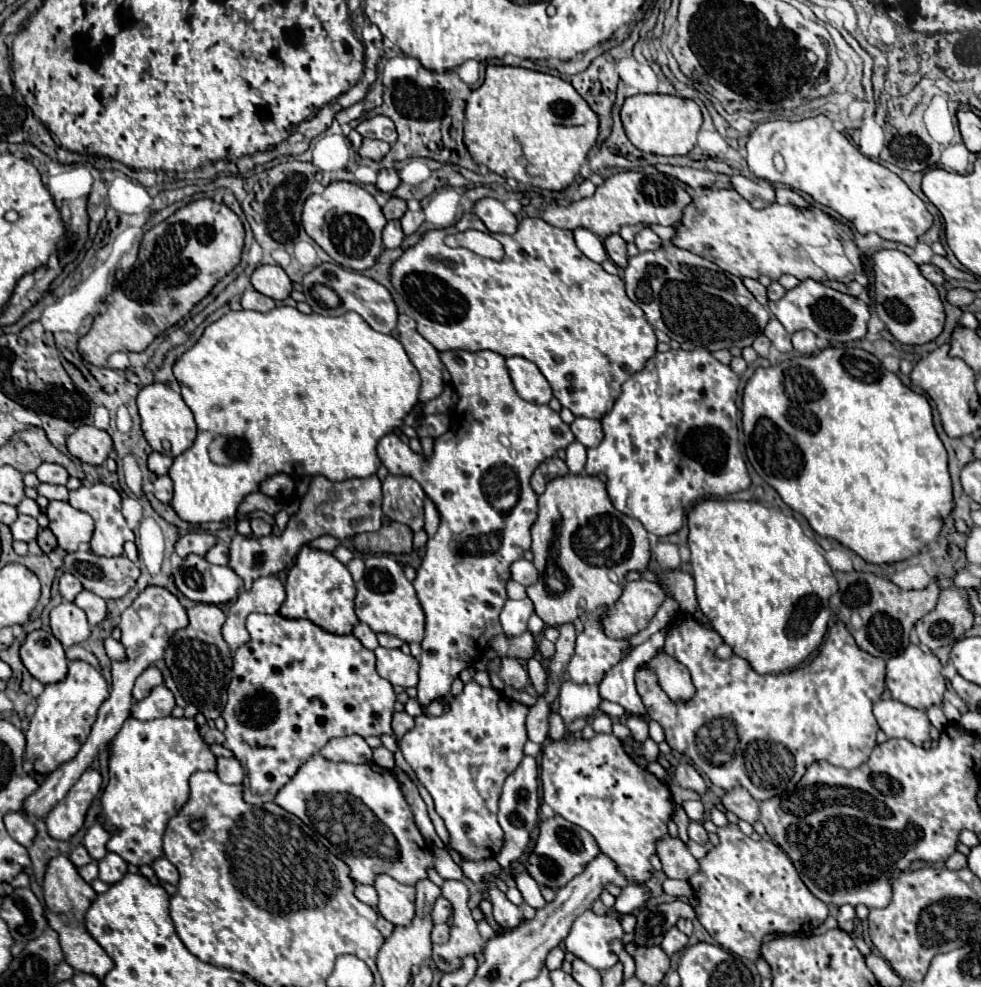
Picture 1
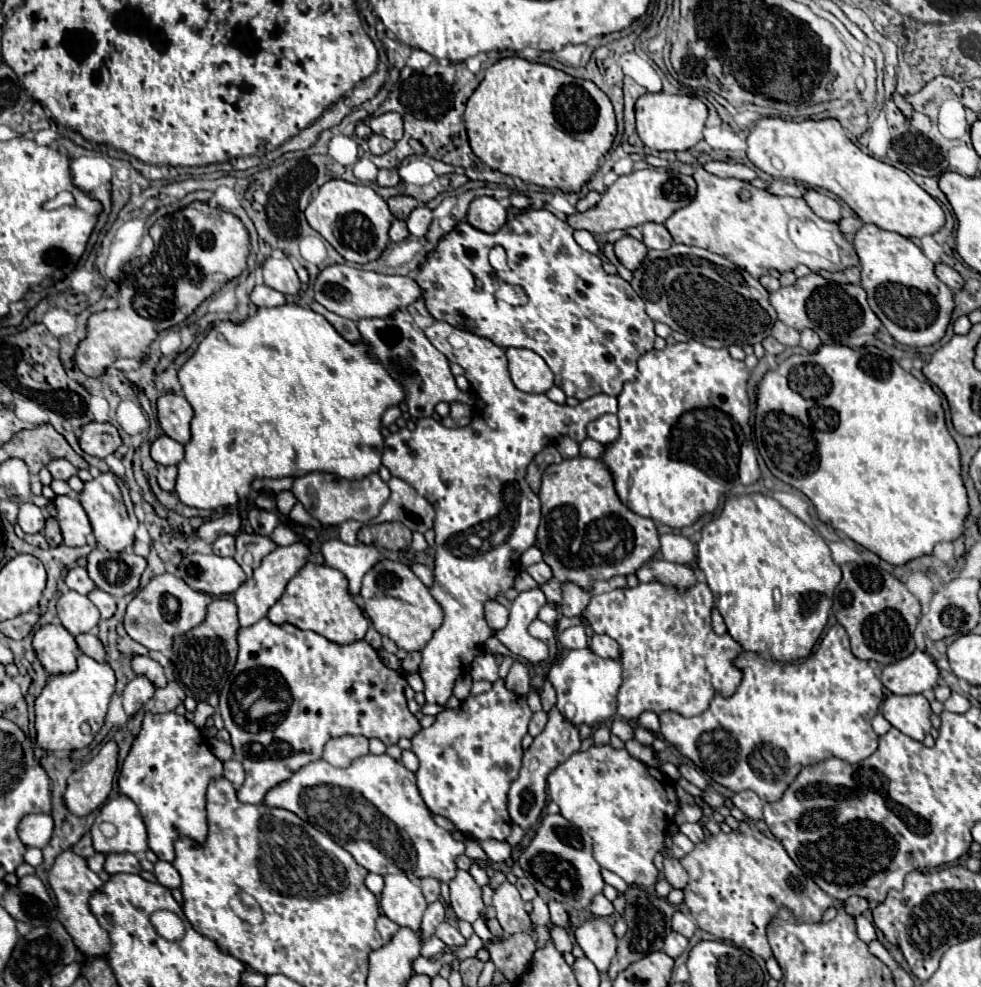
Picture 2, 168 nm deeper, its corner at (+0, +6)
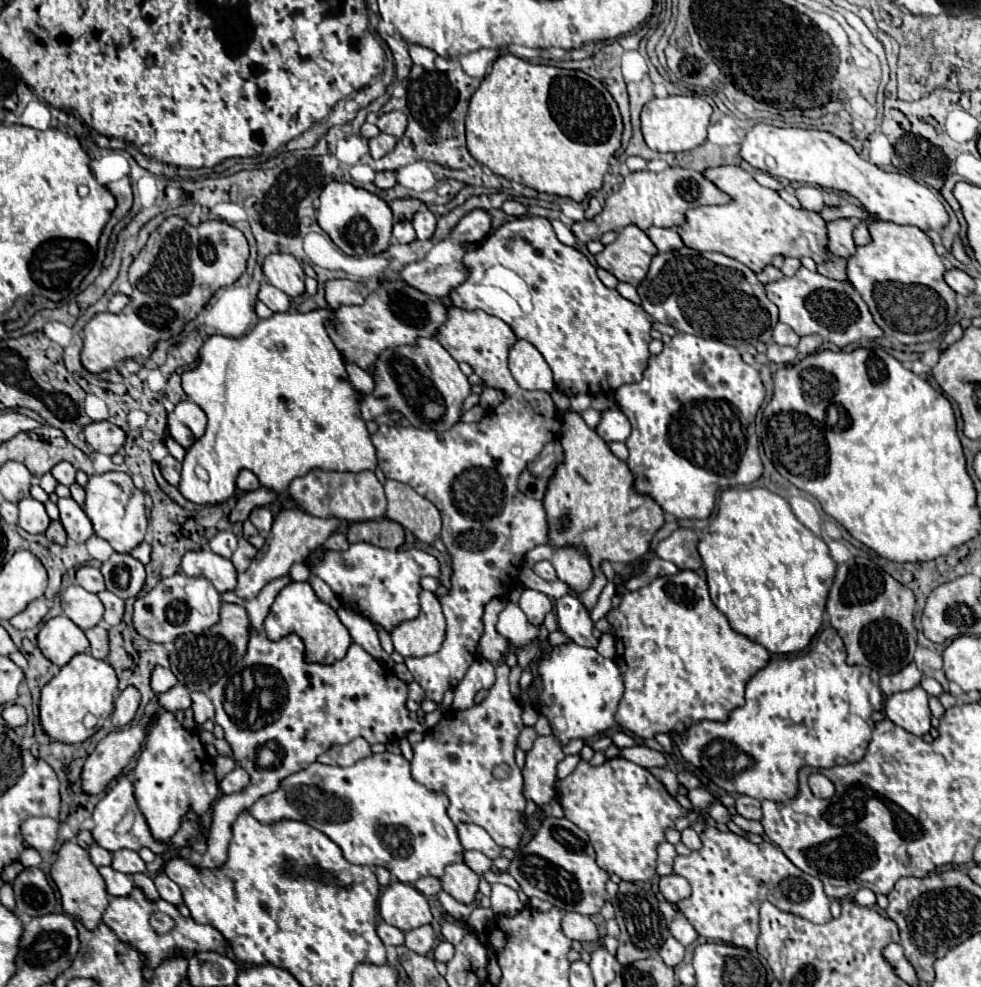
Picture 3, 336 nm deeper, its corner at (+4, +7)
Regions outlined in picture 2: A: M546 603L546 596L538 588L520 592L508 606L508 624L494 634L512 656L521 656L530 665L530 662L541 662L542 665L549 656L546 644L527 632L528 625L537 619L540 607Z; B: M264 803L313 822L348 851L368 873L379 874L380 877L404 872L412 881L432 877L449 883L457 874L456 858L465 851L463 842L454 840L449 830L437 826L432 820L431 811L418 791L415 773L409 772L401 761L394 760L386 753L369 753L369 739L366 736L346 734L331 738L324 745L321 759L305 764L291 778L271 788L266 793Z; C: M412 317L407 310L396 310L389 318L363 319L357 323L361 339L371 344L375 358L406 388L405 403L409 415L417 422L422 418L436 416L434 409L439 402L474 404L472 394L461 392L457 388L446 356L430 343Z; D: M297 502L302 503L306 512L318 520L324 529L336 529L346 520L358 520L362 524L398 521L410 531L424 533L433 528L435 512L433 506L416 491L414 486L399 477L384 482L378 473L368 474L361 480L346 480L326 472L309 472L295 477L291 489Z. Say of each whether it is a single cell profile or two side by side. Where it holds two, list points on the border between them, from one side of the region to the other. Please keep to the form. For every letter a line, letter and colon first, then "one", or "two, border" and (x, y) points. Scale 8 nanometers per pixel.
A: one
B: two, border (369, 753), (356, 757), (345, 766), (333, 765), (325, 759), (321, 759)
C: one
D: two, border (387, 482), (388, 496), (372, 522)

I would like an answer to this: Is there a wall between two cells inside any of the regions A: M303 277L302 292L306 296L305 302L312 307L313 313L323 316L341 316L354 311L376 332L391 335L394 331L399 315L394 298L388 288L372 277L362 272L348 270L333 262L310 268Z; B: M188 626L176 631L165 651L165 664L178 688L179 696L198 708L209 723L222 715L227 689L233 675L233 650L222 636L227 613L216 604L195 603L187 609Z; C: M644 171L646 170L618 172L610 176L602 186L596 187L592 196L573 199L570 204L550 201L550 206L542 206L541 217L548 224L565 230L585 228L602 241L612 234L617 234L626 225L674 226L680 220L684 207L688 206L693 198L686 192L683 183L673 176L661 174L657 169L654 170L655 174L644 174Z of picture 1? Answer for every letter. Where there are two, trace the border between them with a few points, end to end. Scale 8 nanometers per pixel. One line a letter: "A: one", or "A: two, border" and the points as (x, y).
A: one
B: one
C: one

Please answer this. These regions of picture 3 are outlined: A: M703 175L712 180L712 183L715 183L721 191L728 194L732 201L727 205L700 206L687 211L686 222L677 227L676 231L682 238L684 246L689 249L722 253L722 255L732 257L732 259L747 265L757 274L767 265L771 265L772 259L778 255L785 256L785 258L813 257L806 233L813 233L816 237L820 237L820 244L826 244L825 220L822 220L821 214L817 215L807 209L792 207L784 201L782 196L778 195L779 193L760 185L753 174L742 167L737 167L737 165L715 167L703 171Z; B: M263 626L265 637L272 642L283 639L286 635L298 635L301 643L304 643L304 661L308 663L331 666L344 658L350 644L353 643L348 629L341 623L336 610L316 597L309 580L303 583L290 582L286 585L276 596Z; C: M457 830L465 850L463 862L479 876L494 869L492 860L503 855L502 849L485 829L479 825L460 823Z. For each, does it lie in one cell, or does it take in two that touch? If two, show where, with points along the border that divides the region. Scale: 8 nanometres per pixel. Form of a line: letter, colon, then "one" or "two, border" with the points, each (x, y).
A: one
B: one
C: two, border (465, 850), (479, 850), (491, 860)

